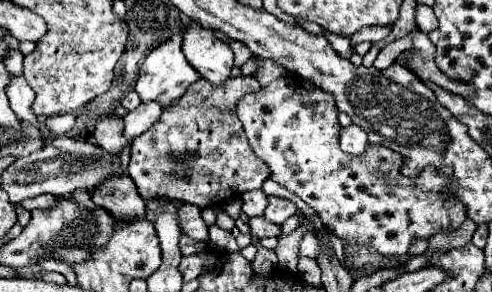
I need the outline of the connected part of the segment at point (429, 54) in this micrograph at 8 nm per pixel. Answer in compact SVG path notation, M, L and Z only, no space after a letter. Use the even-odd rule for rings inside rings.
M419 29L409 33L413 37L413 57L409 61L409 67L423 79L429 83L435 83L447 91L453 91L465 99L469 99L473 95L473 87L469 83L459 83L449 79L447 75L443 75L443 71L439 71L435 59L435 45L431 43L431 39L421 33Z

